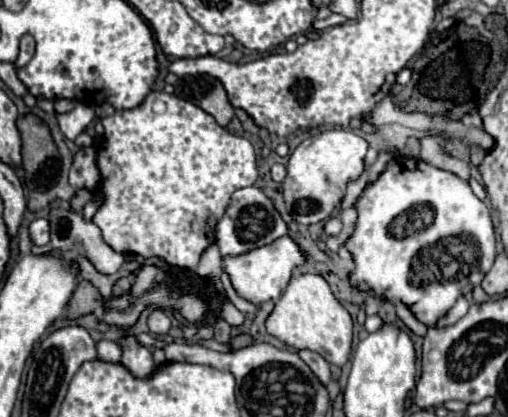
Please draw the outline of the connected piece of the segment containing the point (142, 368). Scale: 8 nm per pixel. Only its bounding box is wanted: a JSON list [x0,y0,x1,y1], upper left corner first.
[121,337,157,379]

